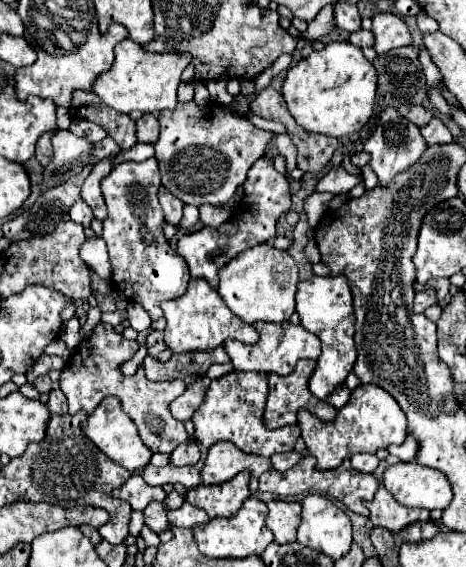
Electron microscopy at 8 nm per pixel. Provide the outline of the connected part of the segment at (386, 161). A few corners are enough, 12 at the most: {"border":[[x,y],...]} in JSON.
{"border":[[394,107],[364,143],[382,185],[420,159],[420,127]]}

